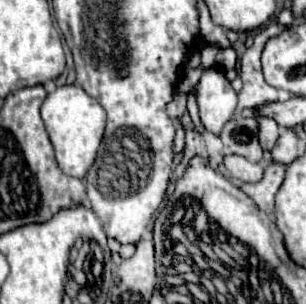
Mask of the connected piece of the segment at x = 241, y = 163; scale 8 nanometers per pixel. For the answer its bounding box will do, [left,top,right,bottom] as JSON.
[223,155,263,183]

